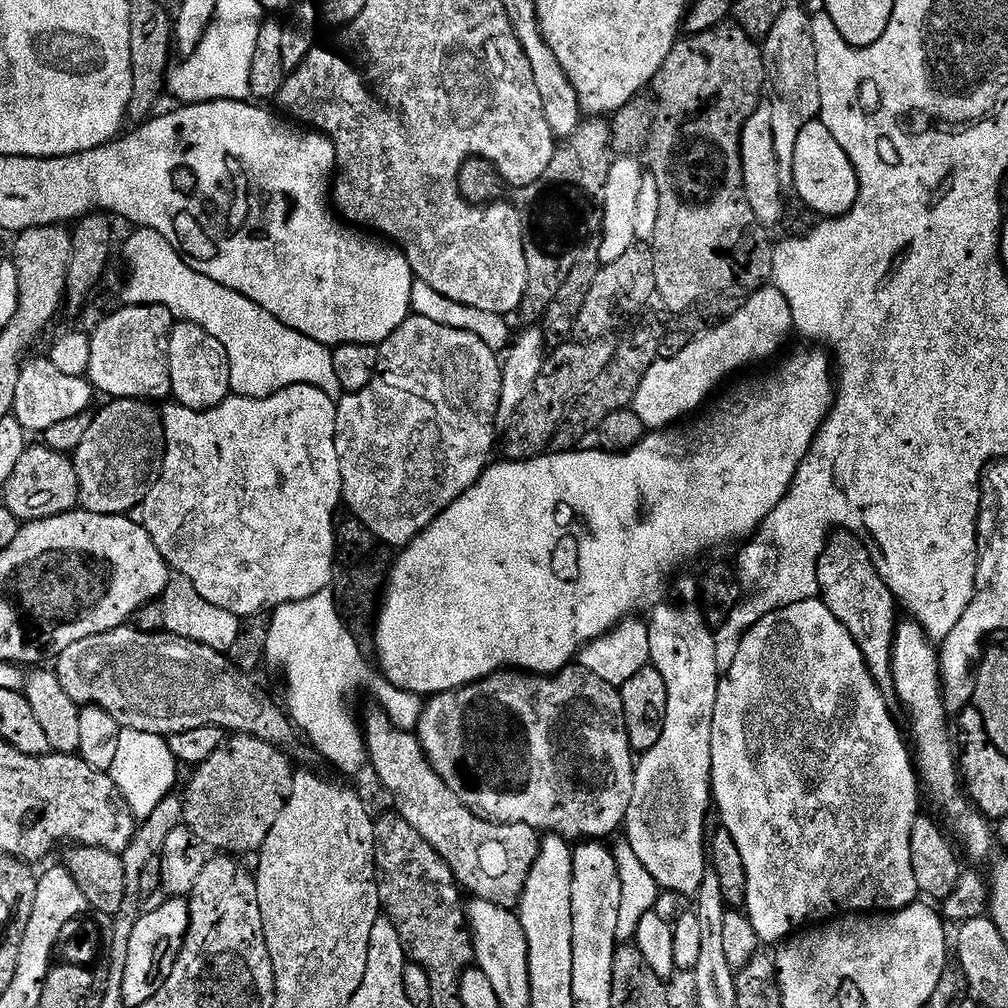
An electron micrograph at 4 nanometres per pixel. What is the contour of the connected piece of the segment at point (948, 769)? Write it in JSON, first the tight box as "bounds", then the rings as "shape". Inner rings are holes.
{"bounds":[892,618,994,860],"shape":[[[911,618],[905,620],[905,624],[903,621],[897,623],[896,626],[896,637],[894,638],[894,646],[892,647],[892,677],[894,678],[894,682],[896,683],[895,695],[897,697],[900,696],[901,702],[904,703],[905,710],[908,711],[909,718],[912,719],[912,736],[910,732],[910,740],[914,745],[915,759],[918,761],[918,776],[919,779],[923,781],[925,785],[927,785],[927,787],[928,784],[930,787],[932,787],[932,796],[937,800],[938,803],[941,804],[942,807],[944,807],[945,814],[948,816],[952,816],[953,822],[956,823],[956,832],[958,835],[964,836],[964,844],[966,847],[968,847],[969,854],[972,855],[976,860],[984,860],[992,852],[992,842],[994,844],[994,828],[990,823],[988,817],[983,816],[983,814],[979,812],[979,810],[977,810],[975,807],[970,806],[969,797],[962,791],[962,777],[960,775],[960,770],[958,767],[958,752],[954,747],[953,733],[950,731],[950,713],[944,708],[944,689],[940,686],[940,658],[938,655],[938,648],[937,645],[933,643],[933,641],[928,639],[928,635],[924,633],[924,628],[922,627],[922,625],[916,623],[916,621]]]}

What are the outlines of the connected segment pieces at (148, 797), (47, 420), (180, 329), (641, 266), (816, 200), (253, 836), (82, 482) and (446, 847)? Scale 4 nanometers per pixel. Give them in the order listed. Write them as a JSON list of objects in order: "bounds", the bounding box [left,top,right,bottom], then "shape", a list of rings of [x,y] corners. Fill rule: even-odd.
[{"bounds":[109,728,180,819],"shape":[[[133,728],[121,729],[117,756],[114,757],[109,775],[127,798],[127,804],[137,819],[148,818],[158,804],[173,793],[178,770],[180,766],[173,754],[172,745],[165,737],[146,734],[145,731]]]},{"bounds":[12,358,94,434],"shape":[[[32,358],[22,367],[12,411],[25,433],[42,434],[57,422],[66,422],[66,418],[85,415],[92,404],[92,396],[94,397],[94,389],[85,377],[62,374],[62,370],[58,370],[50,358]]]},{"bounds":[168,322,233,410],"shape":[[[187,322],[173,323],[168,339],[168,369],[172,383],[171,399],[190,410],[206,410],[218,406],[227,396],[233,395],[230,386],[230,358],[226,346],[206,334],[202,326]]]},{"bounds":[574,246,656,338],"shape":[[[633,246],[614,262],[603,265],[601,272],[592,280],[584,301],[580,304],[580,313],[575,313],[574,328],[584,338],[604,338],[631,318],[632,312],[644,308],[648,299],[656,296],[656,279],[654,278],[654,258],[651,247]]]},{"bounds":[791,119,860,218],"shape":[[[819,119],[811,120],[806,126],[802,126],[802,134],[798,134],[798,147],[794,150],[794,170],[792,171],[791,187],[796,188],[800,195],[800,200],[808,208],[813,208],[824,218],[839,218],[852,209],[854,202],[858,198],[860,189],[860,179],[842,146],[838,146],[838,141],[834,139],[834,134],[820,123]]]},{"bounds":[182,734,294,854],"shape":[[[232,734],[225,739],[206,762],[195,765],[192,781],[188,789],[182,792],[184,805],[183,827],[188,828],[201,842],[205,849],[219,850],[224,854],[241,854],[240,852],[259,853],[260,847],[266,842],[266,834],[274,822],[278,822],[278,814],[282,814],[282,806],[290,798],[294,767],[288,761],[283,747],[260,740],[256,736]]]},{"bounds":[74,399,166,516],"shape":[[[109,399],[108,404],[100,413],[95,413],[90,422],[90,430],[86,430],[86,435],[82,437],[82,442],[78,442],[76,451],[74,453],[74,463],[76,466],[76,473],[78,474],[78,486],[80,487],[80,502],[79,507],[86,512],[93,512],[94,514],[106,514],[107,516],[122,516],[125,514],[132,514],[143,505],[146,494],[150,494],[150,490],[154,485],[160,483],[160,471],[164,465],[164,453],[166,445],[164,443],[164,417],[158,411],[155,403],[147,400],[114,400]]]},{"bounds":[362,711,541,909],"shape":[[[383,711],[363,717],[362,731],[370,768],[376,771],[399,812],[450,866],[465,893],[480,900],[515,909],[540,853],[541,833],[525,824],[496,824],[468,807],[430,766],[415,731],[397,728]]]}]

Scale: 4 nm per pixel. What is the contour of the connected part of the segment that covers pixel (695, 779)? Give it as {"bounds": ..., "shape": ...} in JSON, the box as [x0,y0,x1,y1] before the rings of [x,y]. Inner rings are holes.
{"bounds":[622,602,722,897],"shape":[[[665,602],[651,609],[652,620],[647,621],[650,630],[651,667],[656,668],[662,678],[666,678],[666,718],[662,726],[662,738],[636,760],[634,774],[634,798],[630,798],[630,810],[622,825],[626,843],[638,854],[638,862],[661,889],[677,892],[680,896],[695,897],[700,891],[704,873],[710,860],[706,855],[706,834],[708,808],[713,807],[712,798],[712,759],[710,758],[710,734],[714,726],[714,702],[718,698],[718,686],[722,670],[718,658],[714,658],[716,638],[703,611],[688,604]]]}

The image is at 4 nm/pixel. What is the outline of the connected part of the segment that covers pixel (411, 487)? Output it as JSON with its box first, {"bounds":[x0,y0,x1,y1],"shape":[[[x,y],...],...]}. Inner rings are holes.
{"bounds":[336,314,502,550],"shape":[[[415,314],[408,315],[402,326],[379,345],[379,350],[378,370],[372,381],[362,390],[339,397],[336,449],[347,511],[361,520],[379,543],[381,540],[400,550],[446,511],[488,467],[488,455],[498,444],[496,415],[502,394],[502,360],[482,338]]]}

